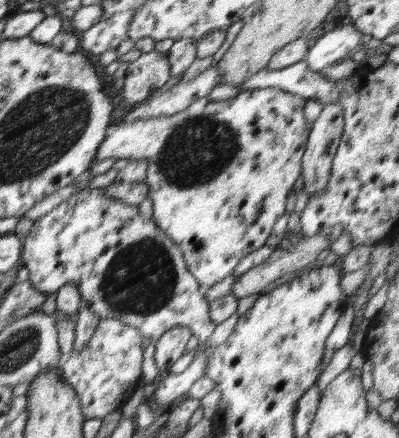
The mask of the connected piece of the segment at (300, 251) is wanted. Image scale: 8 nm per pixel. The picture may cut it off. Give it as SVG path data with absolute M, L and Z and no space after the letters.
M324 231L313 236L305 236L294 247L282 245L270 250L267 260L234 281L230 294L238 300L262 293L271 282L284 274L294 272L310 262L331 245L329 232Z

